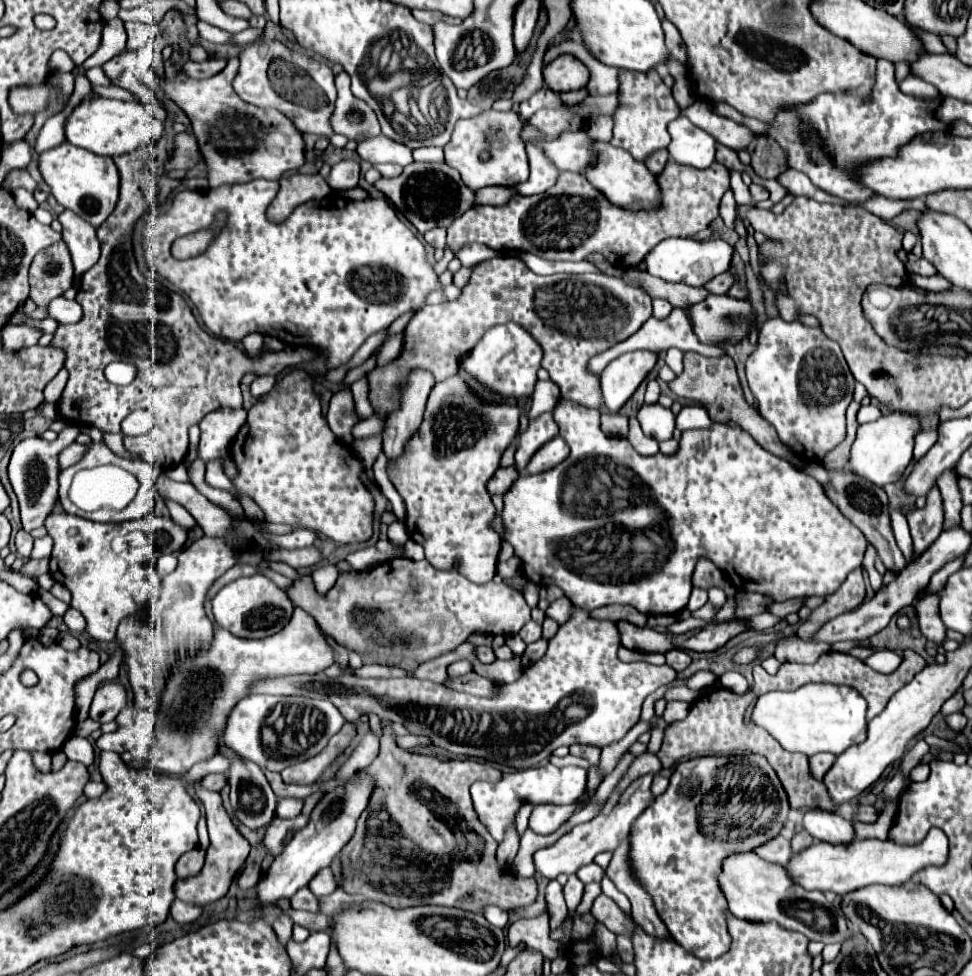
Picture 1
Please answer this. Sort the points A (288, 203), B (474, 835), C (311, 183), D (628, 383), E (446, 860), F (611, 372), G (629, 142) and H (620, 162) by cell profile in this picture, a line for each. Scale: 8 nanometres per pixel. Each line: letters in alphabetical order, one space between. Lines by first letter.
A C
B E
D F
G
H

